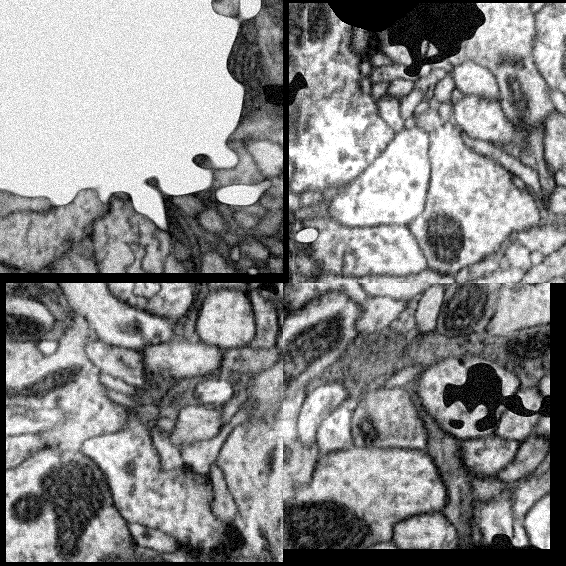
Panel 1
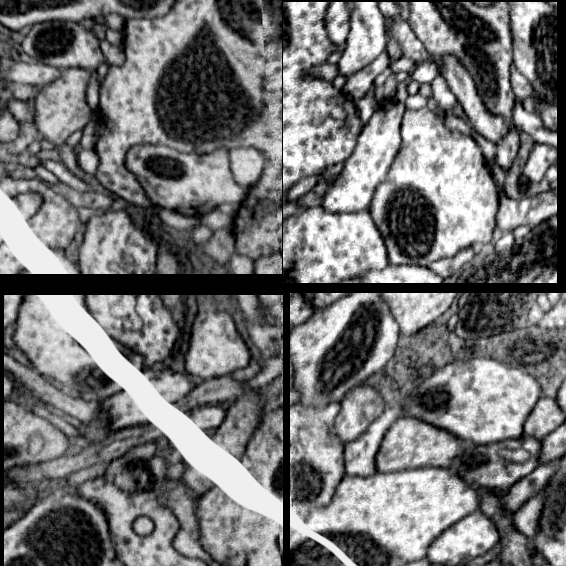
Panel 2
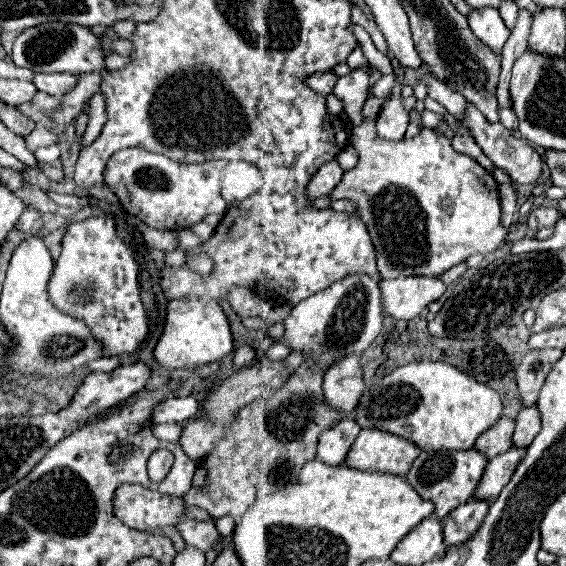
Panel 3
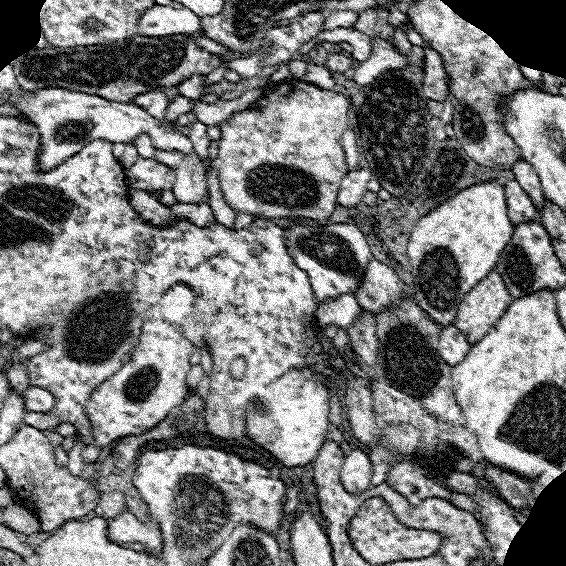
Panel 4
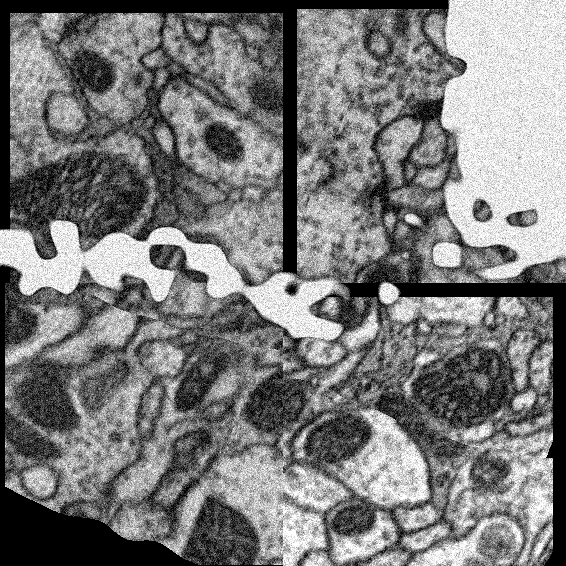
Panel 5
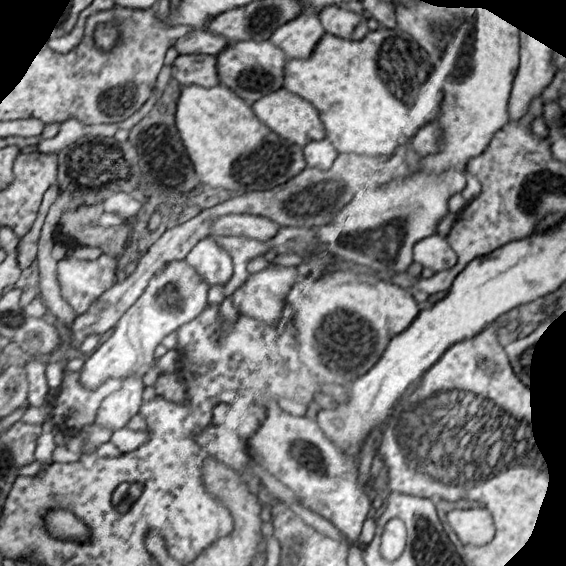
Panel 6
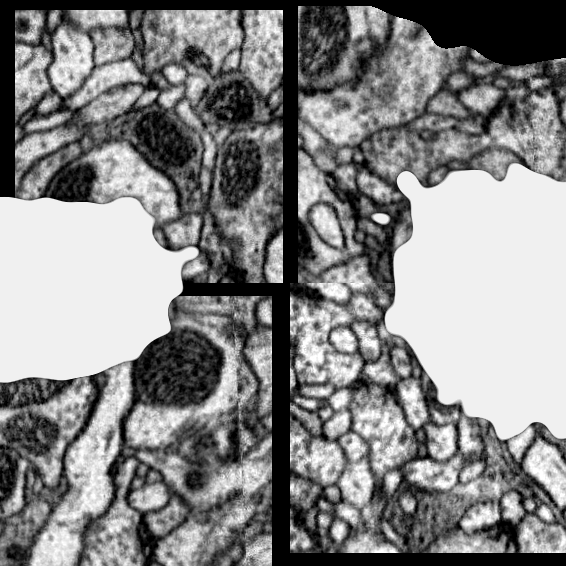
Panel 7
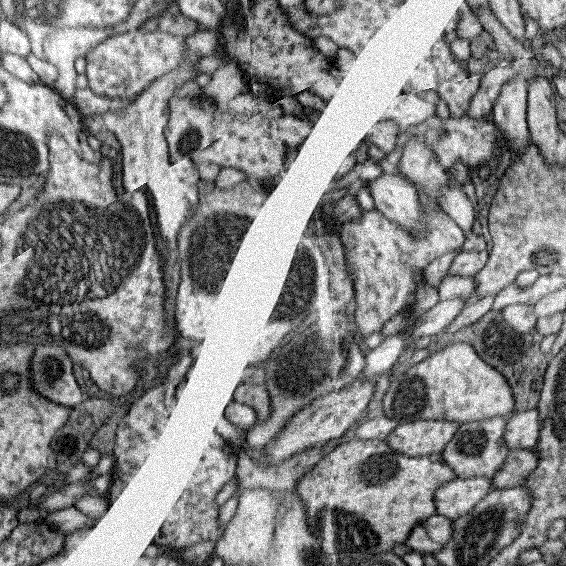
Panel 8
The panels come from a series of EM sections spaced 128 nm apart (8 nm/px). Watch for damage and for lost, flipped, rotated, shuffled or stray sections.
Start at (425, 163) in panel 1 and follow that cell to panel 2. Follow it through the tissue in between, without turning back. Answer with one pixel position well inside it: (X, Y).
(379, 140)

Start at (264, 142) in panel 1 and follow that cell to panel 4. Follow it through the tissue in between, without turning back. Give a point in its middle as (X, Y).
(177, 302)

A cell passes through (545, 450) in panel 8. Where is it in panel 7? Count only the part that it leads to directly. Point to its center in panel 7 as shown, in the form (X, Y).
(251, 197)

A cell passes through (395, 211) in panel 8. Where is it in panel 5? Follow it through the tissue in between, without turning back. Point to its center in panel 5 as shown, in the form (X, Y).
(318, 349)

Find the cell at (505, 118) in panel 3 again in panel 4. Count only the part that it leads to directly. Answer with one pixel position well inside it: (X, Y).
(201, 40)

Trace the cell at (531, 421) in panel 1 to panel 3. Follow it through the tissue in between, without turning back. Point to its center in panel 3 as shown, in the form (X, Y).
(494, 442)

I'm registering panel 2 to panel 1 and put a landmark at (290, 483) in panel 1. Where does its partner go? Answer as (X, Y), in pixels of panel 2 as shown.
(320, 515)

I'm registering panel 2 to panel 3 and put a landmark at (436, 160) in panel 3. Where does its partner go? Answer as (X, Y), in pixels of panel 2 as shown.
(440, 147)

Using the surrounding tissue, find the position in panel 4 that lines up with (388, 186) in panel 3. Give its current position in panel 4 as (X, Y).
(243, 179)

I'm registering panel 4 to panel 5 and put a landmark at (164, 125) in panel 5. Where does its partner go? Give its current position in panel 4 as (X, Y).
(124, 439)

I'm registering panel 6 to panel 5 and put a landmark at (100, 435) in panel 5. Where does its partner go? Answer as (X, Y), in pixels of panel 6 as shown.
(506, 190)

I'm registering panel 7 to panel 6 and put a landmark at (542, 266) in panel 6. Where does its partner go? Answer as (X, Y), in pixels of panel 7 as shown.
(53, 545)

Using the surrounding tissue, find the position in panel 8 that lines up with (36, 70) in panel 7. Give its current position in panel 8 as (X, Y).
(380, 266)

